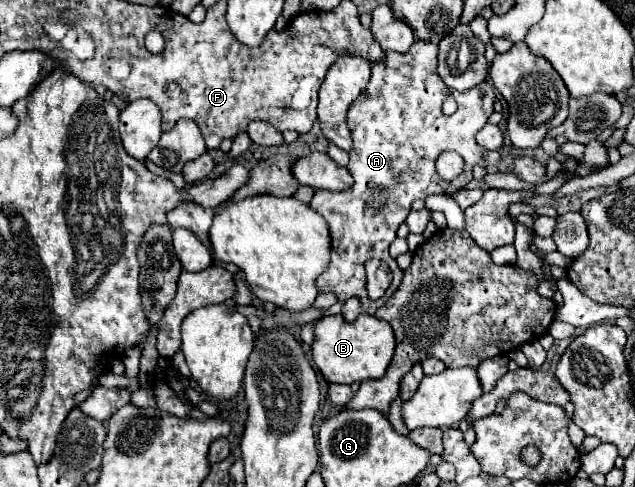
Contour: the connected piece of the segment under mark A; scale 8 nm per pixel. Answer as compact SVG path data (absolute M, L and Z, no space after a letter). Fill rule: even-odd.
M416 41L408 53L400 55L400 53L388 51L384 63L372 65L372 77L370 77L366 91L348 109L348 127L352 131L354 143L352 143L352 149L348 151L350 161L348 161L347 169L354 179L354 185L352 185L352 189L346 189L342 193L316 191L316 197L312 197L312 201L310 201L310 207L316 209L328 221L330 233L332 233L332 261L330 261L328 269L316 281L320 293L332 291L338 295L338 301L346 301L350 297L360 297L362 305L364 305L364 313L370 313L370 315L374 315L374 311L382 303L380 303L380 299L372 301L366 293L364 261L376 257L376 259L382 259L388 267L392 267L392 271L400 271L396 261L390 257L388 247L396 239L396 231L404 223L406 215L410 213L412 203L416 199L426 199L428 195L458 193L472 181L472 167L474 165L488 167L488 165L496 165L500 161L500 153L480 147L474 139L476 133L486 125L488 117L494 113L496 95L494 95L492 85L488 81L484 81L464 93L448 89L444 85L444 81L440 79L440 75L436 73L436 69L438 69L436 57L438 57L438 45L426 43L426 41ZM448 93L452 93L458 103L456 113L450 117L442 113L442 101L446 99ZM446 149L456 149L456 153L460 153L466 161L464 171L454 181L440 179L436 173L436 167L434 167L436 157Z

